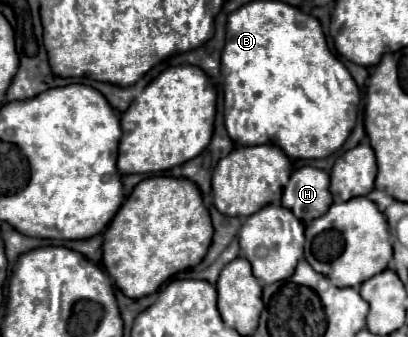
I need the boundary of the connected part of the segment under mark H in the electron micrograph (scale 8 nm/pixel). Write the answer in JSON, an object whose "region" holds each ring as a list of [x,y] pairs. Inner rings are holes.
{"region":[[[312,166],[298,168],[284,188],[281,203],[300,222],[308,224],[330,208],[332,194],[328,184],[330,176],[324,170]]]}

